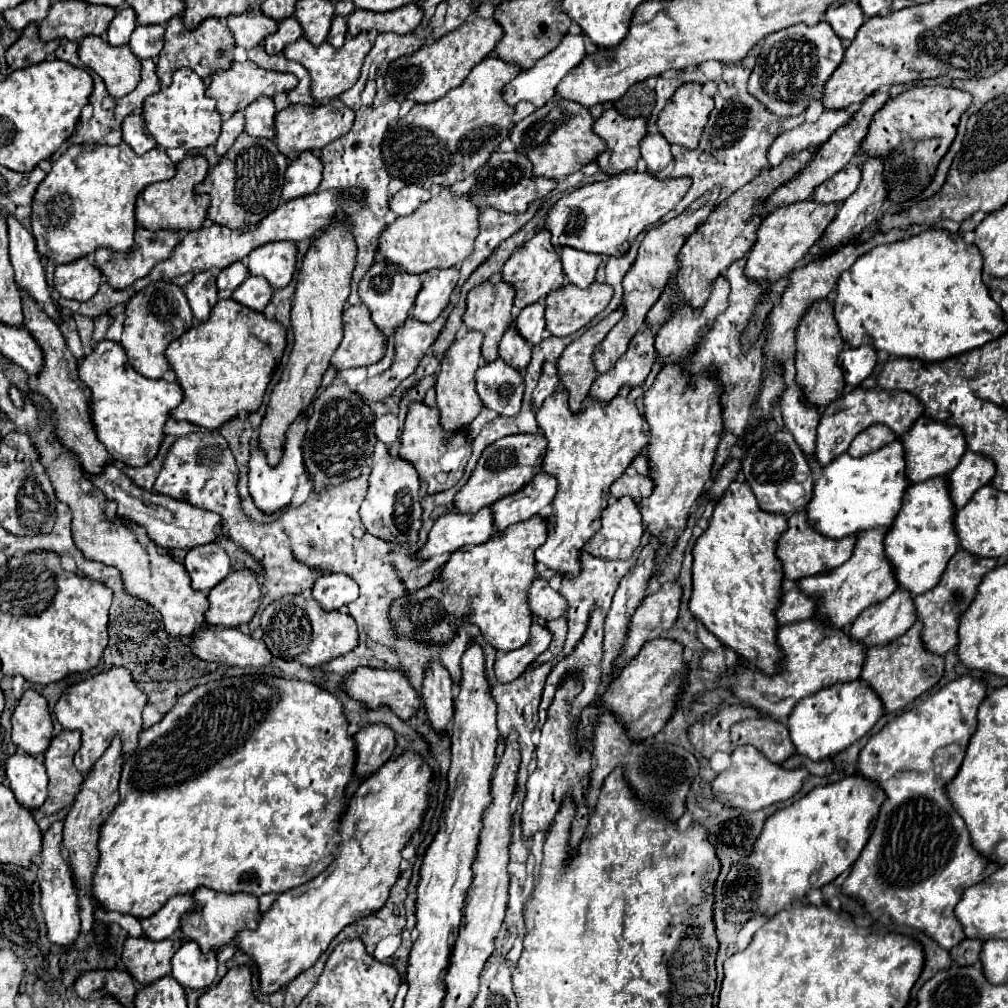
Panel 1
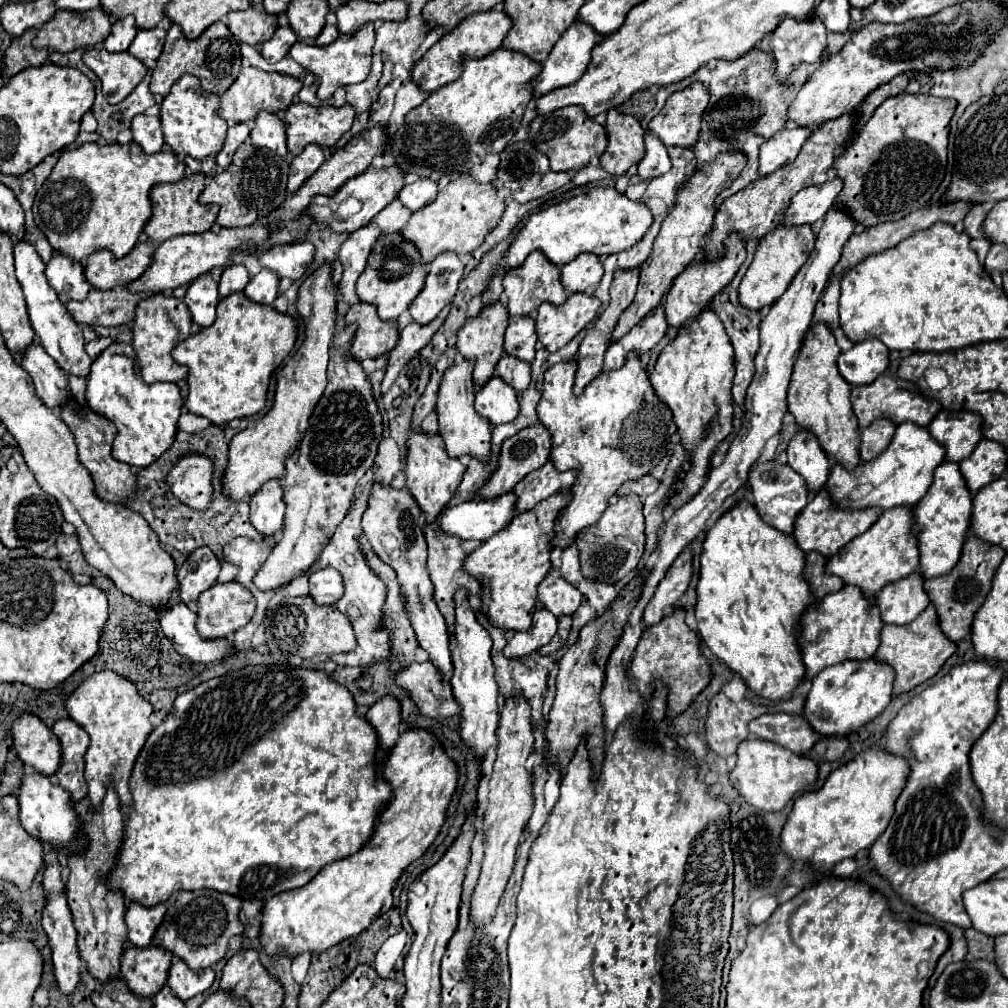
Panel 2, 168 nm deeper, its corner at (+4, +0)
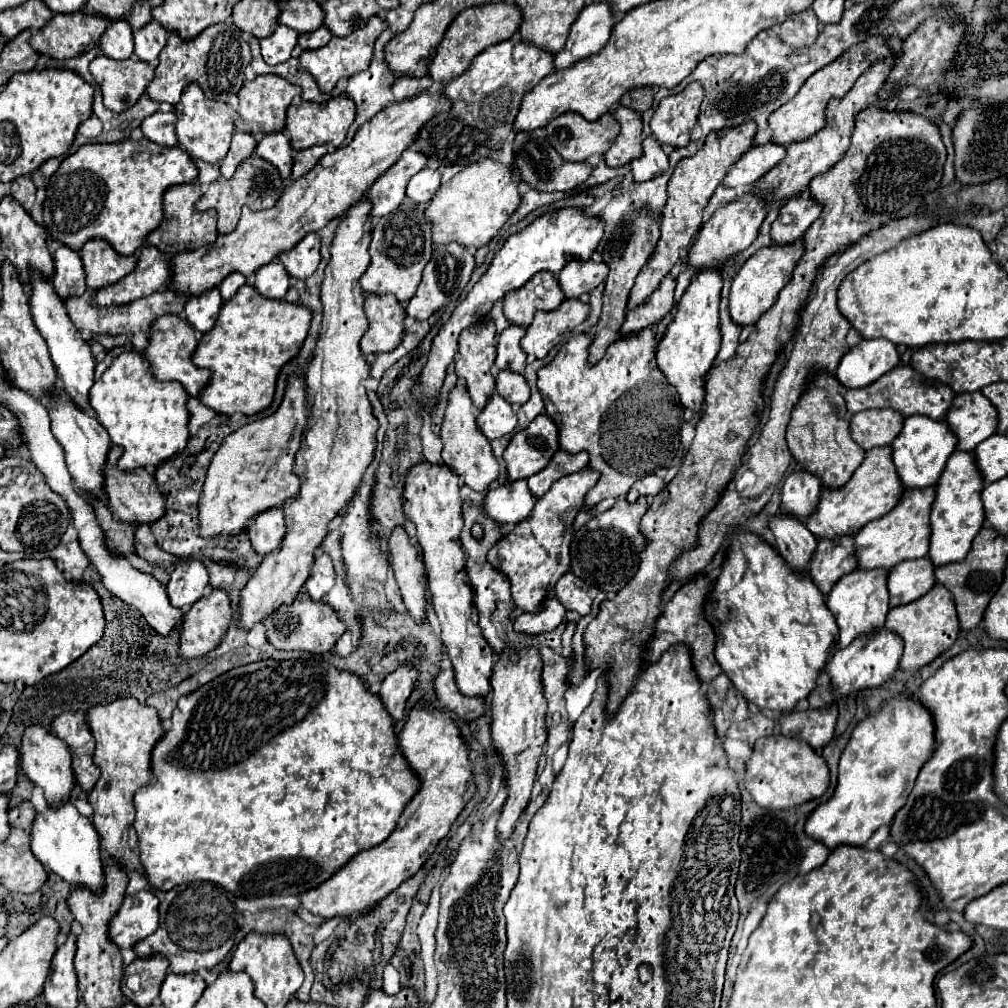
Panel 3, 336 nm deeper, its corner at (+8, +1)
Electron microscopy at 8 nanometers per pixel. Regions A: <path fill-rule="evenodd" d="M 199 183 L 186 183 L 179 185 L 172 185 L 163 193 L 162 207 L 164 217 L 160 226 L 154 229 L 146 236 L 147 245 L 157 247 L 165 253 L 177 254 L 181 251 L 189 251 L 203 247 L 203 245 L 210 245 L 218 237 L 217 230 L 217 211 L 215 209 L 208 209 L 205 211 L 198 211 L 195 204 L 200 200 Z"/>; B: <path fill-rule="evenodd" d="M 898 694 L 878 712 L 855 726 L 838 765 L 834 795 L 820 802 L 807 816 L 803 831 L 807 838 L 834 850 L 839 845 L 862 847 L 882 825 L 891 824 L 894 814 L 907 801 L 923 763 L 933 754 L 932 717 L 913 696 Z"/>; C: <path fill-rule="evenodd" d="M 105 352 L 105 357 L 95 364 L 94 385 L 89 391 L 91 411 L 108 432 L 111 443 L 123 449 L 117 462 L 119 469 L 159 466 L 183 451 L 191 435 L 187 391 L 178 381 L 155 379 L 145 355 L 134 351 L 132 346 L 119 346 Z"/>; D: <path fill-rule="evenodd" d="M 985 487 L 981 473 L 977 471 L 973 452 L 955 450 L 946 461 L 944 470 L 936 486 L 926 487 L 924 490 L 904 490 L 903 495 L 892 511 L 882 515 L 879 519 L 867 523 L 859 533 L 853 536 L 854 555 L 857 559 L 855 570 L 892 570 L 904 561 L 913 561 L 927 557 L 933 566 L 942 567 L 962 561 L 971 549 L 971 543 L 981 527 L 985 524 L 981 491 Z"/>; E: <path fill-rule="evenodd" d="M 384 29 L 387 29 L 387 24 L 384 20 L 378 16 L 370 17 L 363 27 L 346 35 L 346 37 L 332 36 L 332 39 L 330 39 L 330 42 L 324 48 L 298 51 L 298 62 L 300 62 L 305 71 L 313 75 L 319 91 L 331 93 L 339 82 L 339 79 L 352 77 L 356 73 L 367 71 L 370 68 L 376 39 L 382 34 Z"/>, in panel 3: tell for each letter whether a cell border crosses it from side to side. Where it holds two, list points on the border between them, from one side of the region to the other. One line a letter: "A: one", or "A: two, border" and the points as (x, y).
A: one
B: one
C: one
D: two, border (935, 486), (928, 517), (930, 520), (930, 534), (927, 556)
E: one

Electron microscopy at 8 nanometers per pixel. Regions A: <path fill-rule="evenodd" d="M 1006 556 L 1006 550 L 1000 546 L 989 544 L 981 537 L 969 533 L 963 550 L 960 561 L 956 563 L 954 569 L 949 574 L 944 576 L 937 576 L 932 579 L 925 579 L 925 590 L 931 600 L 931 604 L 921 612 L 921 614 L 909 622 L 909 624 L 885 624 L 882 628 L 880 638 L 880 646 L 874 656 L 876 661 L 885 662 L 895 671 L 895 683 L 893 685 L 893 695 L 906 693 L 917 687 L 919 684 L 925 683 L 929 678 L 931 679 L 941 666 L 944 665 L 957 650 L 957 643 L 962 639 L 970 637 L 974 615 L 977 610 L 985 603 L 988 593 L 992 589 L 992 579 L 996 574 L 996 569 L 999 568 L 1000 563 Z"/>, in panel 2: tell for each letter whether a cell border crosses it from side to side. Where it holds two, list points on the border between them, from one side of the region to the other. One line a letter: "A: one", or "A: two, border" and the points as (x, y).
A: two, border (931, 603), (935, 607), (940, 629), (956, 643)

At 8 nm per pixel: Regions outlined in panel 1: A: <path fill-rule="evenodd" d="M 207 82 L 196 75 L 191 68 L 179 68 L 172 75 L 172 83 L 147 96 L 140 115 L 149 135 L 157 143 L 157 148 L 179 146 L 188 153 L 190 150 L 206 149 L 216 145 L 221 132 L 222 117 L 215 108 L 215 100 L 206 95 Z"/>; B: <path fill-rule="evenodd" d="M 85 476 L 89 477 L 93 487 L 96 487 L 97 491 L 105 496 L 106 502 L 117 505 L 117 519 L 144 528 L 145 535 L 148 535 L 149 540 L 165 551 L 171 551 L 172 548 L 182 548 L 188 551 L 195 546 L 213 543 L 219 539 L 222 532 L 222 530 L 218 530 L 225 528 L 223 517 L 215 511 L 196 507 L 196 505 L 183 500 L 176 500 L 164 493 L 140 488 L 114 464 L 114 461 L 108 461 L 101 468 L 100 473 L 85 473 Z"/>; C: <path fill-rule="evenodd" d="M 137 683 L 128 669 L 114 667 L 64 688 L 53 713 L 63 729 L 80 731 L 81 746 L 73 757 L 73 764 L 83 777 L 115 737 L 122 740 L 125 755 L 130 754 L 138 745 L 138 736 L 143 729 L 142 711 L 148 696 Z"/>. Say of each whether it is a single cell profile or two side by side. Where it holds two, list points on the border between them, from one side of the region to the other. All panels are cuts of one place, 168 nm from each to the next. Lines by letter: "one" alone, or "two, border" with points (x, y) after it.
A: one
B: one
C: one

